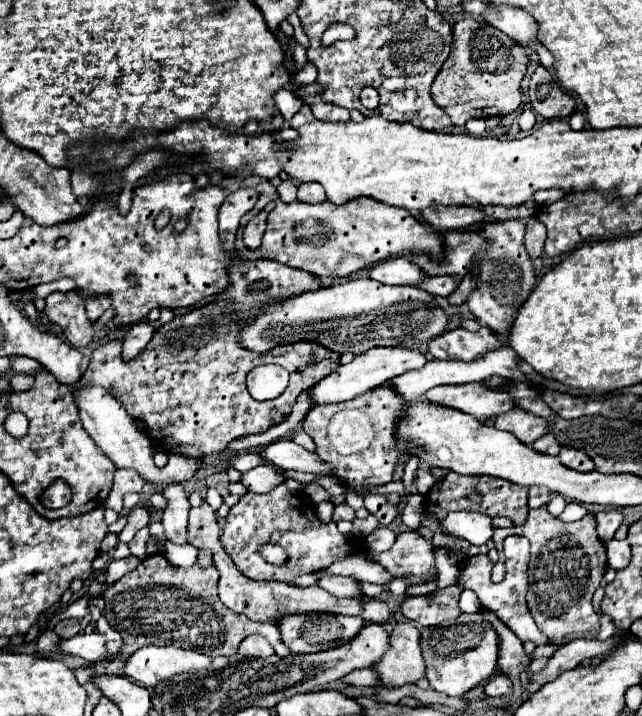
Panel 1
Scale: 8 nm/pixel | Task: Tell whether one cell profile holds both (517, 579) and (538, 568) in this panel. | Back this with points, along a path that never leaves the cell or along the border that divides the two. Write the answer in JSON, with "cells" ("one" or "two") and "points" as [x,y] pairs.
{"cells":"two","points":[[503,548],[507,536],[521,535],[529,539],[530,560],[528,565],[529,591],[526,595],[527,604],[537,626],[550,643]]}

